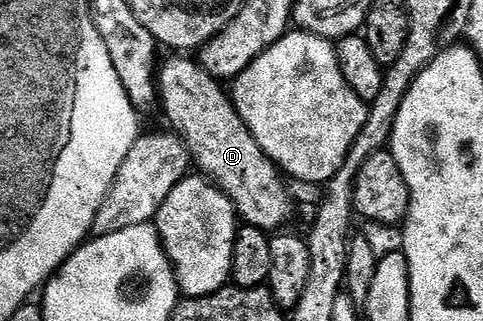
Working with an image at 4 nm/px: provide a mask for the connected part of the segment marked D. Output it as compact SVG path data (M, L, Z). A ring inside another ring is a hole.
M177 54L174 57L174 60L169 60L166 64L164 61L159 68L159 104L162 109L165 107L166 118L174 124L170 125L176 129L181 139L188 145L192 163L196 167L198 164L202 168L198 169L218 188L227 193L233 205L237 207L238 217L245 224L266 230L284 229L288 225L285 223L288 222L289 215L295 209L295 203L289 196L286 181L277 165L261 149L259 142L255 142L251 130L237 113L237 107L233 105L230 93L226 89L225 92L221 89L224 88L222 81L207 74L207 70L201 67L196 59L185 54Z

